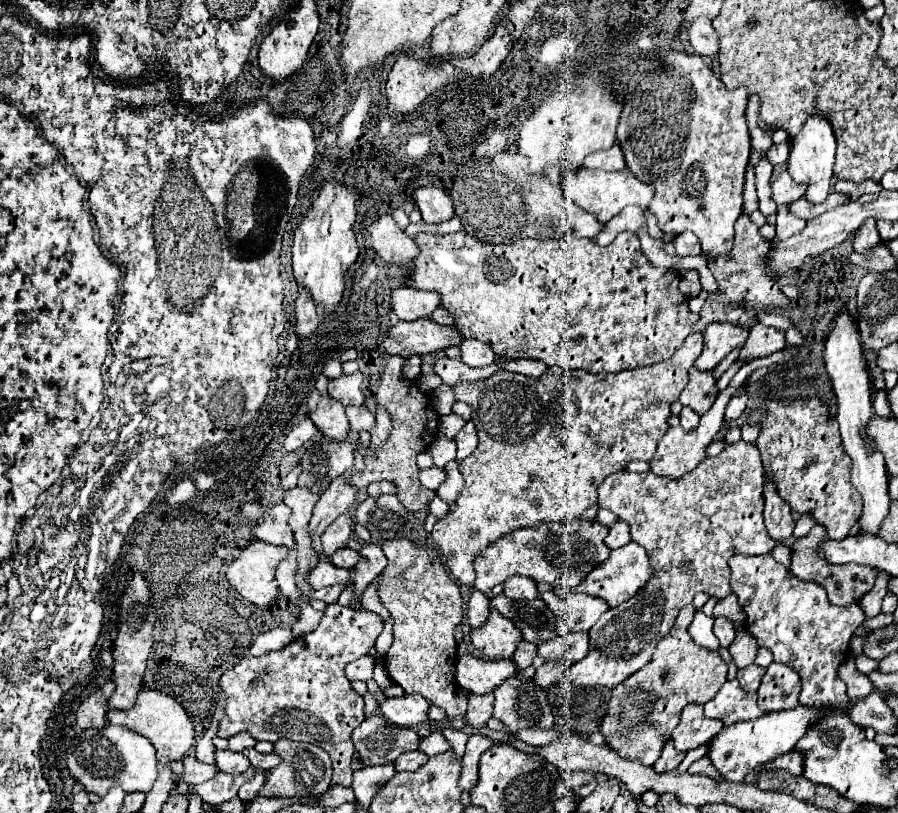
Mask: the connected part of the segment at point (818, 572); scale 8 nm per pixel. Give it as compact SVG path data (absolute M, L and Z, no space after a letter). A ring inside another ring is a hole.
M816 524L810 534L803 538L797 539L794 542L794 548L792 548L792 574L798 578L798 580L806 580L806 582L816 582L820 584L830 602L836 604L836 606L848 606L848 604L854 604L858 602L864 592L868 592L872 586L874 586L874 580L876 580L876 574L878 570L876 568L870 568L870 566L860 566L860 564L828 564L822 560L822 554L818 552L818 546L822 544L826 532L824 532L824 526Z

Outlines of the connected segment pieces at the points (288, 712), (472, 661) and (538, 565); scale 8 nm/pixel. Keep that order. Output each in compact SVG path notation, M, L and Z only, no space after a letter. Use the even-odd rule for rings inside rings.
M330 603L324 609L323 618L314 630L314 634L306 634L304 638L296 638L290 642L284 650L280 652L270 652L262 656L244 656L244 658L230 658L224 668L196 668L190 670L186 680L178 686L172 684L170 696L180 700L180 704L186 708L192 720L202 720L210 722L212 712L216 708L216 700L220 692L226 696L226 708L224 708L224 718L218 724L218 736L220 738L230 738L242 730L250 732L254 740L268 740L276 742L278 738L290 738L290 740L302 740L302 742L312 742L320 748L324 748L330 758L332 758L332 786L342 784L350 786L352 784L352 768L350 760L354 754L354 744L352 744L352 728L358 726L364 720L364 700L358 696L348 678L344 676L344 668L366 656L370 648L374 646L376 638L380 636L384 628L384 622L378 614L368 612L366 608L350 608L350 606L340 606L340 604Z
M470 654L460 656L456 664L456 682L472 694L490 694L504 680L518 676L512 660L480 660Z
M576 518L574 522L542 522L534 528L514 530L496 540L494 546L488 546L480 556L476 556L474 588L490 594L496 584L504 584L516 574L528 576L534 582L550 584L552 588L576 588L584 580L584 576L592 572L592 568L598 568L600 564L604 564L604 560L608 560L610 548L604 542L606 534L608 526L604 526L596 518Z

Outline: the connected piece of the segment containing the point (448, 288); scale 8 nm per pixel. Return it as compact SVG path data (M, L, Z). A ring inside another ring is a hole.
M456 232L456 234L418 234L416 244L420 248L420 254L414 260L414 270L412 270L412 280L414 288L420 290L434 290L442 296L442 306L448 308L454 316L454 326L464 334L464 338L476 338L480 342L486 342L492 346L492 350L506 358L506 360L516 360L516 358L534 358L542 360L546 366L560 366L564 370L586 370L590 374L600 374L600 372L620 372L628 368L640 368L640 366L652 366L656 362L668 360L676 348L682 346L684 338L692 334L692 326L698 320L698 314L692 314L688 308L686 296L680 292L678 282L680 276L674 270L664 270L658 266L652 266L650 260L641 251L640 240L632 232L622 232L620 236L614 238L612 244L608 246L598 246L594 244L592 238L570 238L570 240L518 240L514 244L486 244L476 240L474 236L468 236L466 232Z

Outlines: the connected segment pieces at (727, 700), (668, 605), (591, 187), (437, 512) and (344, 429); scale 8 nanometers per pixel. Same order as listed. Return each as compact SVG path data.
M728 680L716 696L704 704L704 716L718 718L726 726L742 720L754 720L764 714L756 704L756 694L748 694L740 688L738 680Z
M742 440L736 444L726 442L724 450L716 458L704 458L692 472L684 474L680 480L656 476L654 472L616 472L614 476L608 476L608 480L604 480L604 484L600 484L598 488L598 506L612 510L620 520L630 524L634 542L638 542L652 560L654 578L634 598L626 600L616 608L610 608L600 616L600 620L588 632L590 650L586 658L572 666L572 670L568 670L568 674L564 674L564 678L558 684L574 684L586 688L614 688L616 684L622 684L624 680L628 680L628 676L632 676L634 672L644 668L644 664L648 664L658 640L662 640L670 632L674 618L686 604L692 602L694 594L706 592L708 596L716 598L728 596L732 592L728 560L734 554L766 554L776 546L776 542L768 536L762 520L762 486L764 468L760 452L754 444Z
M582 168L582 172L572 172L572 170L566 170L562 174L562 188L564 188L564 196L568 200L572 200L574 204L578 204L582 210L590 212L596 216L598 222L606 224L612 220L612 216L616 216L624 206L628 204L634 204L634 206L640 206L646 214L646 220L648 220L648 228L650 228L650 234L660 238L664 236L664 232L660 230L658 226L658 220L650 214L648 210L648 204L654 196L654 186L650 184L644 184L640 182L632 172L624 170L624 172L600 172L600 170L588 170L588 168Z
M438 496L432 500L432 504L428 504L428 512L426 514L434 514L434 516L438 516L438 520L440 518L444 518L444 514L448 514L450 512L450 508L448 508L448 504L446 502L442 502Z
M322 396L322 400L318 402L318 408L310 414L310 420L324 436L336 442L346 440L346 434L350 430L344 404L340 404L338 400L332 400L330 396Z

